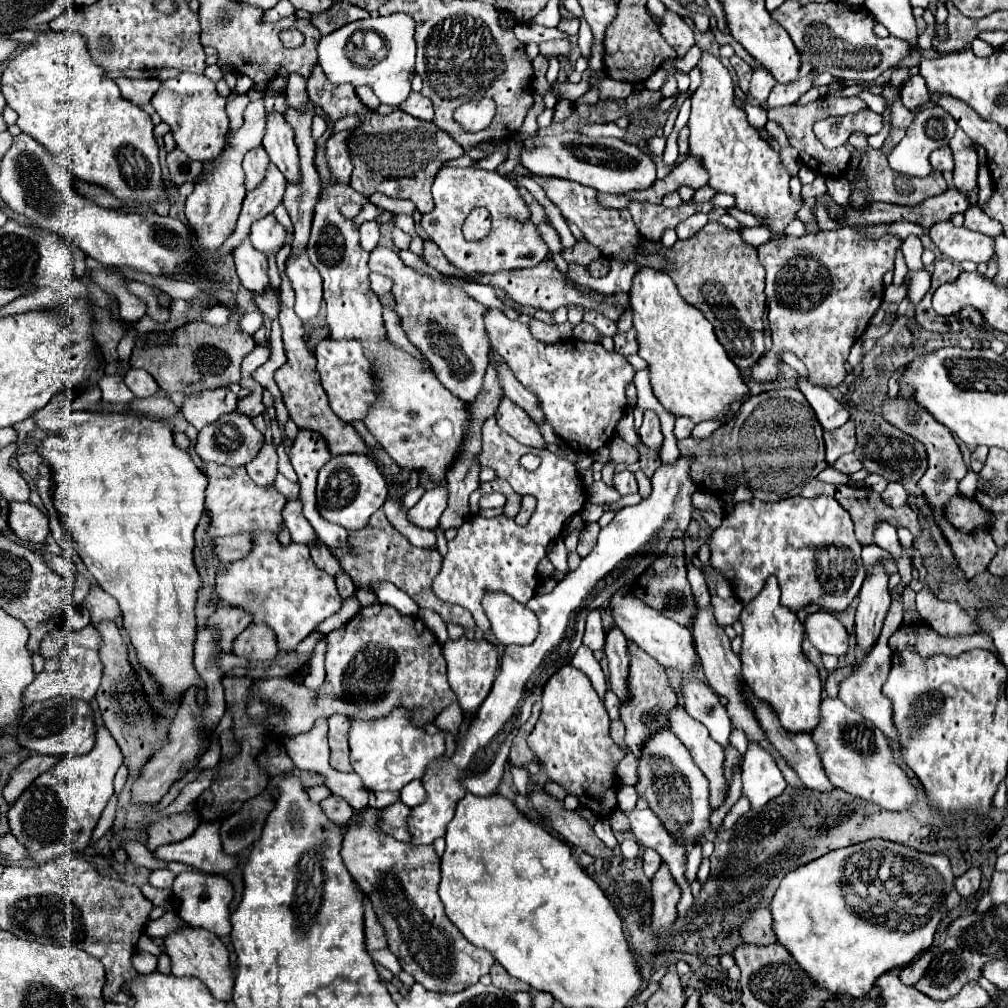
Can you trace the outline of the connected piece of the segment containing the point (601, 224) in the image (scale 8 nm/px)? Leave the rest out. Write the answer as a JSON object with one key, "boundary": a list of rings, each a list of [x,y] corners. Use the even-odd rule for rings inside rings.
{"boundary":[[[548,179],[540,181],[548,199],[556,203],[562,215],[578,225],[582,235],[598,247],[604,257],[612,259],[634,259],[640,267],[654,267],[666,271],[686,303],[698,307],[704,317],[714,325],[714,333],[726,349],[730,361],[740,369],[750,369],[766,351],[764,343],[764,267],[758,263],[756,249],[746,245],[738,231],[726,229],[718,223],[704,225],[694,237],[676,241],[674,247],[666,249],[660,241],[644,241],[634,227],[628,209],[604,209],[596,201],[596,189],[564,181]]]}

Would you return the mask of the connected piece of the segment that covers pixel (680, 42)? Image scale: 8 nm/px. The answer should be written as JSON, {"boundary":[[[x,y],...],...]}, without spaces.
{"boundary":[[[668,11],[660,19],[660,23],[662,23],[660,33],[674,47],[676,57],[682,59],[690,51],[690,47],[694,47],[694,33],[692,33],[692,29],[682,21],[682,17],[678,13],[672,13],[672,11]]]}

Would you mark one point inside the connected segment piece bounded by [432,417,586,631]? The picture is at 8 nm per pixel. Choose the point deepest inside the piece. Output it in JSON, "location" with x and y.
{"location":[489,554]}

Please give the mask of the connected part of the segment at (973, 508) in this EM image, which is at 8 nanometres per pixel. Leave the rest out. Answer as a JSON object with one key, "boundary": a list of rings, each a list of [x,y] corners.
{"boundary":[[[954,497],[944,513],[948,515],[950,523],[956,525],[962,533],[972,533],[974,529],[990,525],[990,515],[984,511],[984,507],[964,497]]]}

